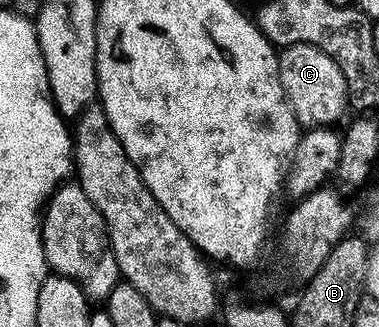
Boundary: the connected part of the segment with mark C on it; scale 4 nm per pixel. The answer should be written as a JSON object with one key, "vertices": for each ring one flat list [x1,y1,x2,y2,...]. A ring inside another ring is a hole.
{"vertices":[[298,43,283,46,279,50,278,56,280,58,278,75,282,83,282,91,301,126,308,129,332,127,337,124,335,121,344,112,349,112,346,79,338,67,338,63,334,63,334,59,330,59,330,55,326,55,326,51,306,43]]}

